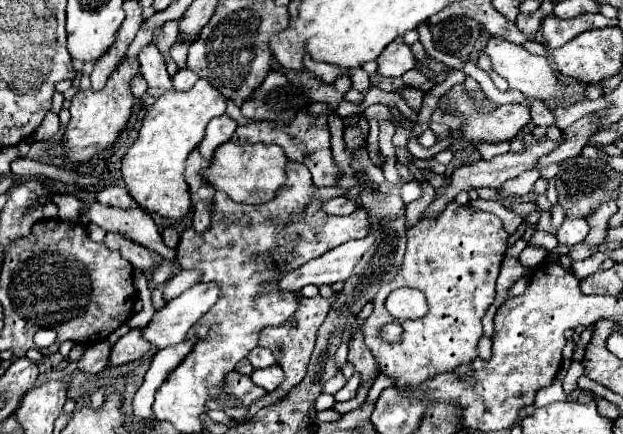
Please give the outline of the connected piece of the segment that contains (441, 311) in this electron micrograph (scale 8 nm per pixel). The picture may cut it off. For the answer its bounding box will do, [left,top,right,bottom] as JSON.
[362,201,510,391]

